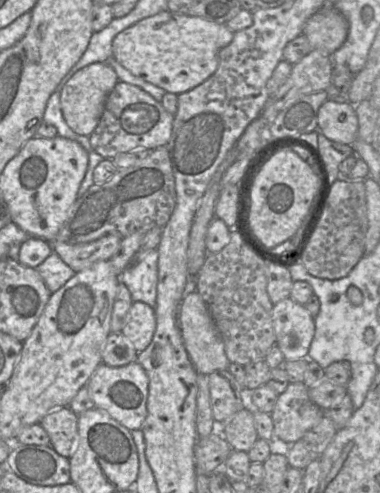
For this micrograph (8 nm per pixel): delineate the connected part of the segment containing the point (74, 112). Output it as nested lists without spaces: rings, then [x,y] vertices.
[[[95,62],[78,70],[64,85],[61,92],[61,110],[68,126],[77,134],[90,136],[104,111],[108,94],[119,82],[117,73],[107,62]]]

